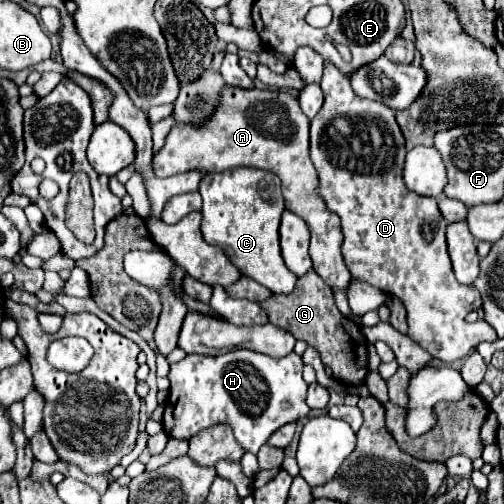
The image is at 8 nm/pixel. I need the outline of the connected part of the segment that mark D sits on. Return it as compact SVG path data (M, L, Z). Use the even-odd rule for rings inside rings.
M324 61L324 75L320 81L320 87L324 91L324 105L318 111L318 115L312 119L310 125L310 155L314 161L314 167L320 177L320 195L324 197L330 211L340 215L342 219L342 255L346 255L346 265L354 279L366 281L390 295L396 295L406 311L408 311L408 337L418 343L424 351L428 351L434 359L440 359L444 363L452 363L456 359L462 359L482 341L494 341L496 331L487 323L480 325L466 323L464 317L482 307L480 293L474 285L462 285L456 281L452 263L446 249L446 237L444 237L444 217L440 215L440 209L436 205L436 199L432 197L420 197L418 193L412 193L402 179L404 169L404 157L406 157L406 143L404 137L394 121L394 111L386 105L370 99L362 99L356 93L352 93L352 87L348 83L348 77L338 71L330 61ZM344 117L346 125L352 127L352 119L370 117L372 121L384 121L390 129L390 149L384 157L380 157L380 149L386 143L382 131L362 131L364 125L358 123L358 131L334 131L334 119Z

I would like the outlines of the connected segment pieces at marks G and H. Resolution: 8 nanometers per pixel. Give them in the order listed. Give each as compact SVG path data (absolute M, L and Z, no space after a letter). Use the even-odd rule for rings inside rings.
M310 271L304 275L304 279L298 279L296 289L290 295L272 295L264 303L260 303L264 311L270 317L270 323L286 329L288 333L294 335L298 341L306 341L310 347L314 347L322 363L332 369L332 375L336 381L342 385L362 385L368 373L368 353L366 353L366 343L360 333L360 327L352 321L340 315L332 287L326 285L316 271Z
M236 349L226 355L186 355L182 361L170 365L170 393L168 393L168 405L164 411L164 431L168 437L176 439L190 439L198 431L216 425L226 423L232 427L236 441L252 453L258 453L258 449L268 441L268 437L280 429L286 423L298 421L302 417L308 417L310 407L306 405L306 389L308 385L302 379L302 359L296 353L290 353L284 359L272 359L268 355L252 353L248 349Z

